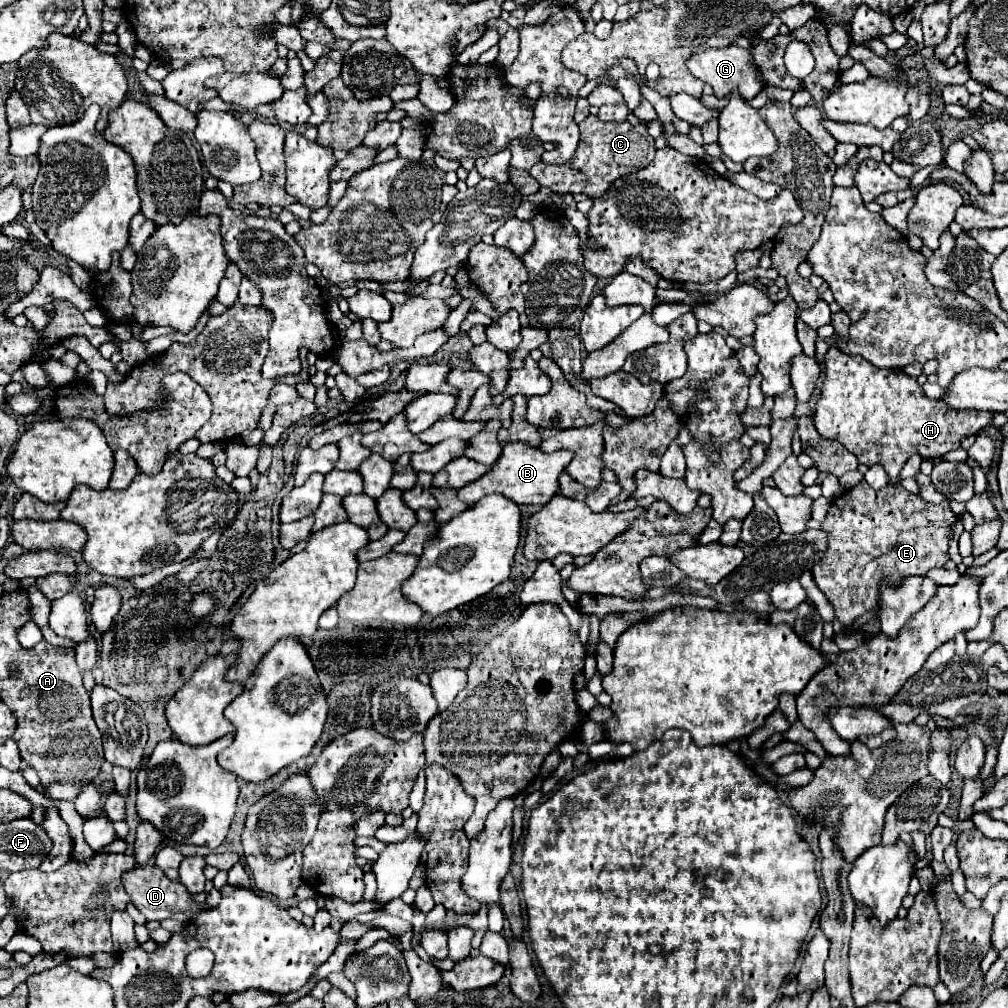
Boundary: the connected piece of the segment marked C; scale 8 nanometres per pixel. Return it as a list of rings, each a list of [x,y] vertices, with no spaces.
[[[587,116],[581,124],[581,142],[577,154],[571,162],[563,166],[551,166],[537,162],[529,174],[545,188],[563,194],[563,192],[585,192],[591,198],[599,198],[609,190],[609,184],[625,174],[641,170],[655,158],[655,140],[647,132],[647,124],[631,122],[603,122],[599,116]]]

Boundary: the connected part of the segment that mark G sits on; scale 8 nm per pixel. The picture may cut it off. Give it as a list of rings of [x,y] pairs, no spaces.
[[[727,46],[727,48],[707,48],[707,50],[699,52],[699,54],[693,54],[687,60],[687,68],[689,68],[689,72],[695,78],[699,78],[705,84],[709,84],[715,90],[717,98],[725,98],[733,90],[739,88],[741,96],[745,100],[751,100],[751,98],[755,98],[763,90],[763,82],[759,82],[759,70],[753,64],[753,56],[745,48],[733,48],[733,46]]]

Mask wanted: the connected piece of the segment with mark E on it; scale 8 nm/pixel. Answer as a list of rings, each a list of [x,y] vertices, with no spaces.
[[[859,482],[855,488],[843,492],[843,496],[835,498],[829,514],[821,526],[831,538],[831,546],[827,548],[823,560],[813,568],[813,580],[819,590],[827,596],[827,600],[835,606],[837,620],[843,626],[853,624],[865,612],[877,608],[879,602],[879,586],[887,582],[891,586],[899,586],[909,576],[925,576],[931,568],[943,568],[949,560],[949,524],[955,522],[957,516],[949,510],[949,506],[935,506],[923,502],[919,496],[907,492],[903,486],[887,484],[881,490],[873,490],[867,482]]]

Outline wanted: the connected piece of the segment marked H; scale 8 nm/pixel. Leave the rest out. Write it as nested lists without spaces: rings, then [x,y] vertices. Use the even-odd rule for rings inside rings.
[[[831,346],[827,350],[825,364],[827,364],[827,380],[825,380],[823,394],[817,404],[817,412],[815,412],[815,426],[817,426],[819,434],[823,438],[841,442],[865,466],[881,464],[887,470],[887,474],[891,476],[891,480],[899,476],[899,470],[913,454],[921,454],[921,458],[933,460],[937,456],[947,454],[949,450],[959,448],[959,444],[965,436],[979,434],[983,428],[993,424],[995,412],[951,410],[951,406],[943,406],[941,400],[927,398],[923,388],[919,386],[919,382],[913,380],[911,376],[907,376],[903,372],[903,368],[899,368],[899,370],[883,368],[881,370],[881,368],[871,366],[871,362],[867,362],[865,358],[843,354],[835,346]]]

